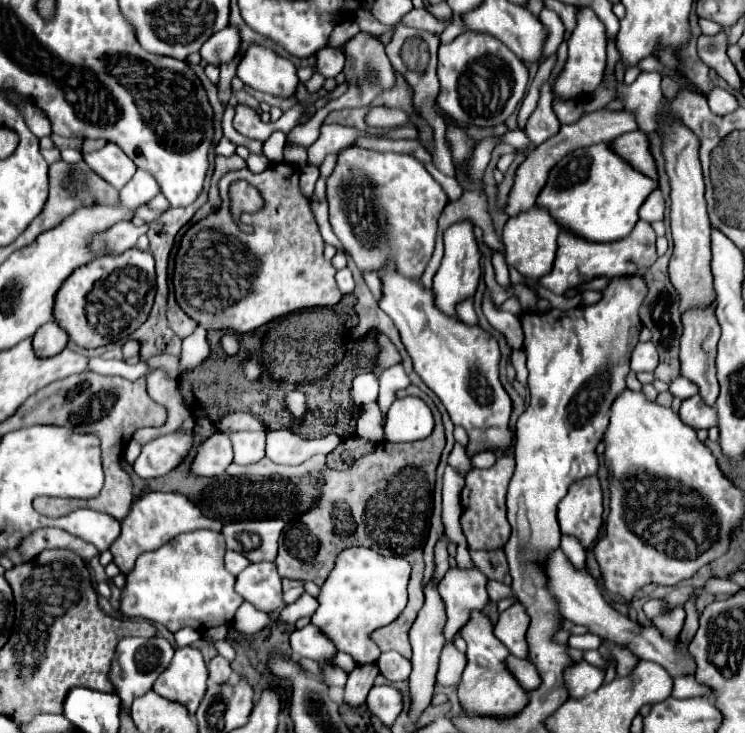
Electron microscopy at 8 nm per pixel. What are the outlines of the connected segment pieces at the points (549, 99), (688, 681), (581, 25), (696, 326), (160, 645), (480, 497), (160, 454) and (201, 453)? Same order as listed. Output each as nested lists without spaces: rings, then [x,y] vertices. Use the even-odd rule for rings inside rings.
[[[549,80],[541,84],[539,94],[541,96],[539,96],[537,108],[525,124],[525,132],[527,132],[527,136],[531,138],[533,144],[543,144],[551,136],[555,136],[561,128],[561,122],[559,122],[557,114],[553,112],[553,94],[551,94]]]
[[[693,674],[683,675],[674,679],[671,696],[689,698],[689,696],[709,696],[709,690],[697,684]]]
[[[579,8],[577,16],[577,28],[573,30],[569,38],[569,56],[555,78],[553,92],[559,100],[575,100],[575,98],[589,98],[589,94],[595,92],[595,88],[603,80],[605,72],[605,58],[607,58],[607,38],[605,38],[605,26],[595,16],[591,8]]]
[[[711,304],[711,308],[703,308],[703,312],[695,308],[695,312],[683,314],[683,336],[681,336],[681,352],[679,352],[681,376],[689,378],[699,386],[699,396],[709,406],[713,406],[719,396],[719,382],[715,376],[715,348],[717,348],[719,336],[721,336],[721,328],[719,328],[719,322],[715,320],[715,304]]]
[[[129,636],[119,640],[115,654],[117,654],[117,664],[119,664],[119,674],[113,676],[113,664],[109,670],[109,680],[115,688],[115,694],[121,698],[121,704],[125,704],[125,708],[131,706],[133,698],[145,694],[147,690],[151,690],[155,678],[169,666],[171,658],[173,658],[173,646],[163,638],[163,636],[153,636],[153,638],[141,638],[141,636]]]
[[[505,454],[497,460],[493,468],[473,468],[467,474],[463,500],[461,500],[461,508],[463,508],[461,528],[467,538],[469,548],[489,550],[489,548],[499,548],[509,540],[509,522],[505,518],[505,496],[507,496],[513,468],[515,468],[513,456]]]
[[[173,432],[147,442],[141,448],[139,458],[133,462],[133,470],[139,478],[157,478],[175,468],[187,450],[191,448],[191,436]]]
[[[215,432],[199,444],[195,460],[191,462],[191,474],[195,476],[219,476],[233,460],[231,442],[223,432]]]

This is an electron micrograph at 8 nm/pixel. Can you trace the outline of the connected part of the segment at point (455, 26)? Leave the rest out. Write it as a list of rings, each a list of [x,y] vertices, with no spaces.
[[[455,16],[455,22],[439,36],[439,40],[441,40],[441,44],[447,44],[447,42],[451,42],[455,36],[459,36],[461,32],[463,32],[463,24],[461,24],[459,16]]]

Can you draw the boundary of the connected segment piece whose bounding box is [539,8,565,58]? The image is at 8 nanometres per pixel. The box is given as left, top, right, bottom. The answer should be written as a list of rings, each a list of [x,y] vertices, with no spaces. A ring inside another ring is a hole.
[[[547,8],[541,10],[539,20],[541,20],[541,24],[545,26],[545,32],[547,32],[547,42],[543,46],[543,58],[547,58],[547,56],[551,56],[551,54],[557,52],[557,48],[559,48],[559,44],[563,40],[565,28],[563,28],[561,18],[555,12],[547,10]]]

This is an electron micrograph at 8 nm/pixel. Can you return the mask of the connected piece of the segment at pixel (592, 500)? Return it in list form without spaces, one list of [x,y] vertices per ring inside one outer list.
[[[587,476],[571,484],[559,502],[559,526],[563,534],[577,536],[587,548],[603,522],[603,488],[599,476]]]

